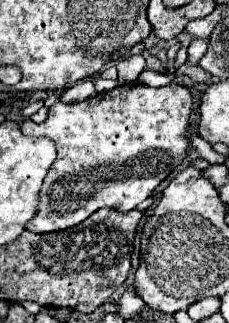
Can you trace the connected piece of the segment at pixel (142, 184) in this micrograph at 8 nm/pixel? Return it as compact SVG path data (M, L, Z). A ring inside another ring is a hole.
M132 82L128 86L122 84L110 92L96 94L84 102L74 104L56 102L48 110L48 118L44 124L34 124L30 118L24 120L24 124L20 126L22 134L34 138L46 136L56 144L58 150L56 162L50 166L48 176L44 178L40 190L38 212L28 222L26 228L30 232L58 232L84 222L90 214L94 214L100 208L116 208L118 212L128 212L136 208L186 158L186 148L190 144L188 140L190 110L192 110L192 96L184 86L176 82L162 88Z

